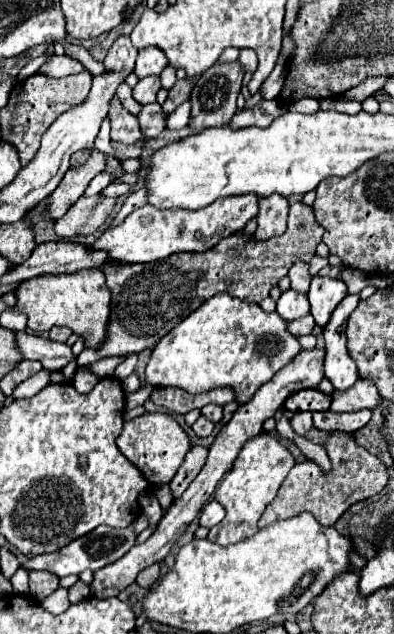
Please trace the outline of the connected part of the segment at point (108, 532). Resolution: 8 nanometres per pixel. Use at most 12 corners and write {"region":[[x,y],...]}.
{"region":[[100,525],[22,567],[56,577],[98,571],[136,543],[134,525]]}

